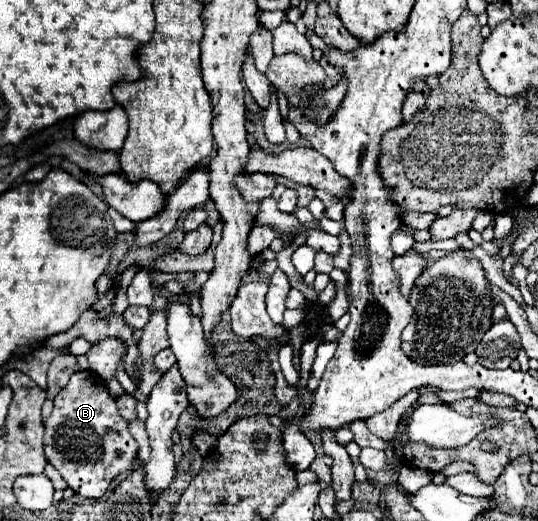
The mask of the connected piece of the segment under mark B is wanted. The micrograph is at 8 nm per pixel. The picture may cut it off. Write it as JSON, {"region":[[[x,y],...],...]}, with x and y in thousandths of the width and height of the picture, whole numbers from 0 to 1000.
{"region":[[[164,710],[134,718],[126,741],[104,756],[100,787],[86,806],[82,860],[89,887],[115,910],[126,933],[156,956],[193,952],[204,921],[238,902],[257,868],[238,810],[219,795],[216,768],[201,756],[197,733]]]}

